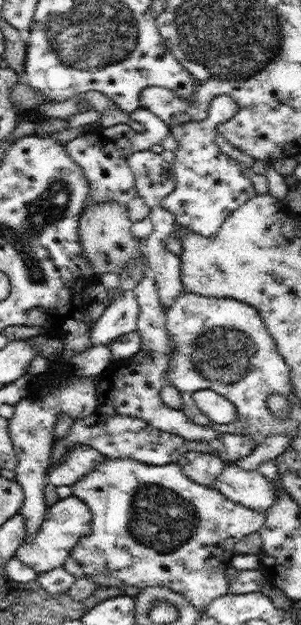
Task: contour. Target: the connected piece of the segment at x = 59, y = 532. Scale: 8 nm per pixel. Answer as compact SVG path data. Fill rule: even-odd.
M75 495L61 498L55 504L49 506L43 529L39 526L37 532L26 534L24 542L17 548L16 557L21 564L32 567L38 574L48 572L57 566L64 566L65 559L73 551L73 546L79 542L81 536L87 536L91 532L91 518L93 513L89 511L87 503Z

